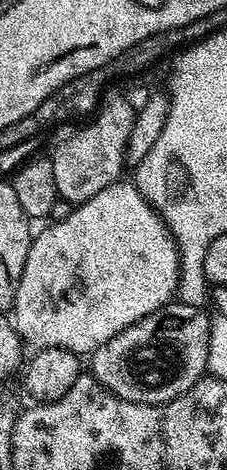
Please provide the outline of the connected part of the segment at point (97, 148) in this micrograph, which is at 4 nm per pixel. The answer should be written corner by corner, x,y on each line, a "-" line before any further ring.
122,96
105,98
98,110
85,122
85,127
68,135
50,152
54,165
54,185
58,185
60,198
73,205
90,201
94,193
102,193
117,182
126,171
126,147
130,141
130,129
134,129
137,108

